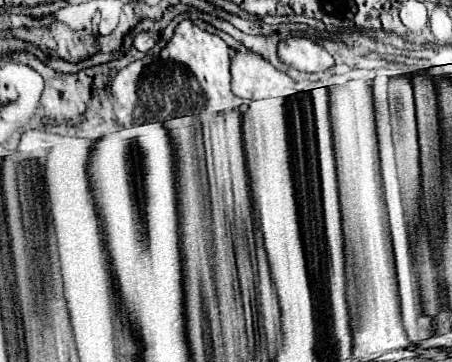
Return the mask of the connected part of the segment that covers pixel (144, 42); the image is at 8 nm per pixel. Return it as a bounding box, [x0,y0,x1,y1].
[135,33,157,53]

